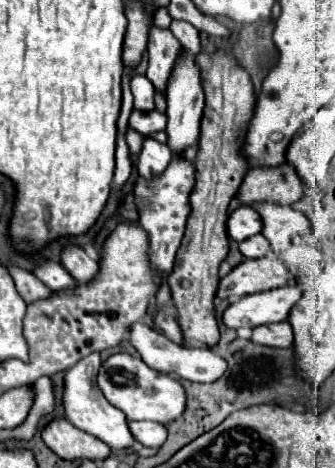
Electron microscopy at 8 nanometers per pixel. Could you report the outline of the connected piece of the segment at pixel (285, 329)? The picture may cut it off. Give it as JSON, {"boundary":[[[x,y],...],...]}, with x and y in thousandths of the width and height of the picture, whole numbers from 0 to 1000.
{"boundary":[[[827,688],[827,692],[791,692],[755,701],[749,731],[785,735],[785,739],[821,739],[821,744],[863,744],[875,735],[875,705],[863,688]]]}

